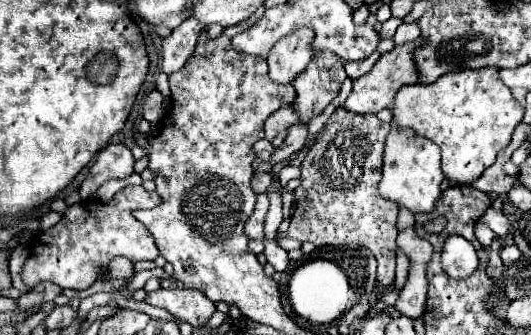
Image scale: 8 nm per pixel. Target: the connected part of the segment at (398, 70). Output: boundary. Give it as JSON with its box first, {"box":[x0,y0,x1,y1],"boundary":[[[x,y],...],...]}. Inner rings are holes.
{"box":[345,37,425,113],"boundary":[[[417,37],[415,41],[395,45],[391,51],[383,53],[369,73],[365,73],[357,81],[353,81],[353,91],[351,91],[349,99],[345,101],[345,109],[353,111],[353,113],[379,113],[381,109],[385,109],[393,103],[393,99],[401,87],[419,83],[419,73],[415,67],[415,51],[423,45],[425,45],[425,39]]]}

